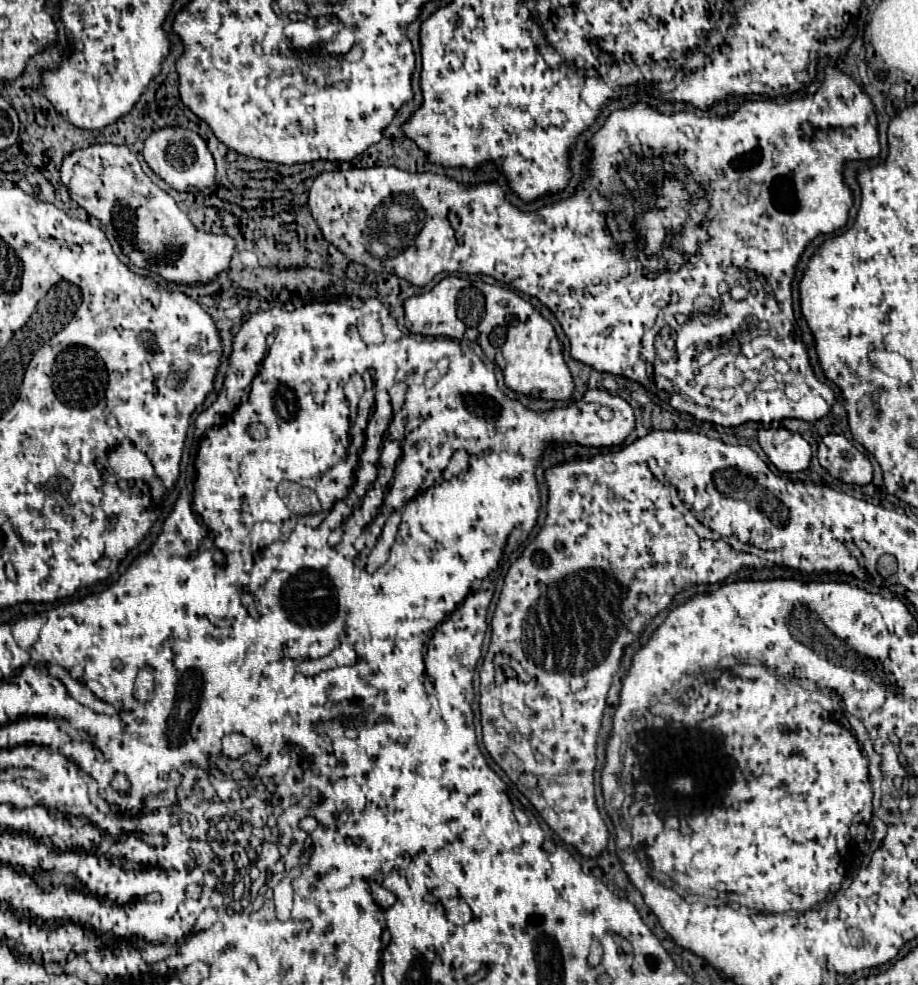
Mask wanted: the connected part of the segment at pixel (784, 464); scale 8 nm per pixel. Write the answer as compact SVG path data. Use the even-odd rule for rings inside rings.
M760 429L758 431L758 443L762 447L762 451L768 455L768 459L776 465L778 471L786 471L786 473L796 473L796 471L804 471L810 465L810 457L812 457L812 449L810 443L798 435L792 433L784 443L774 445L772 437L774 437L774 429Z

